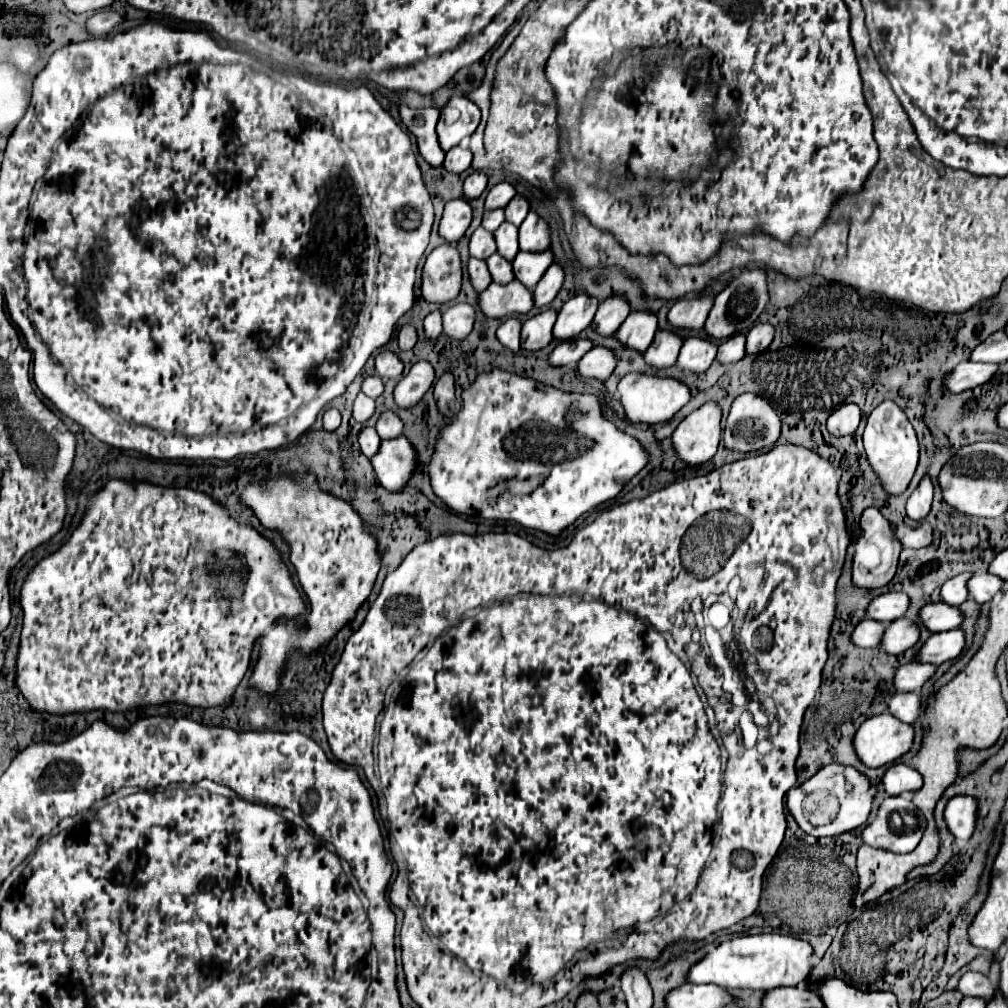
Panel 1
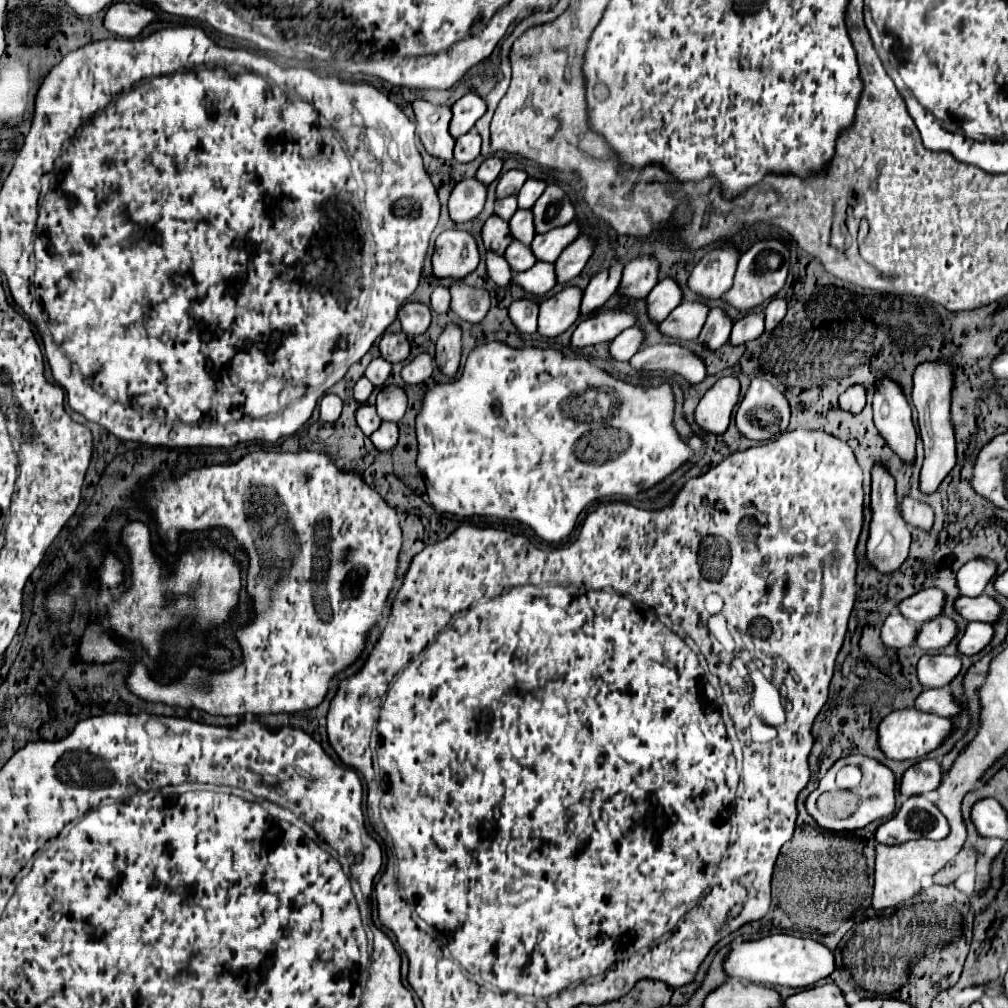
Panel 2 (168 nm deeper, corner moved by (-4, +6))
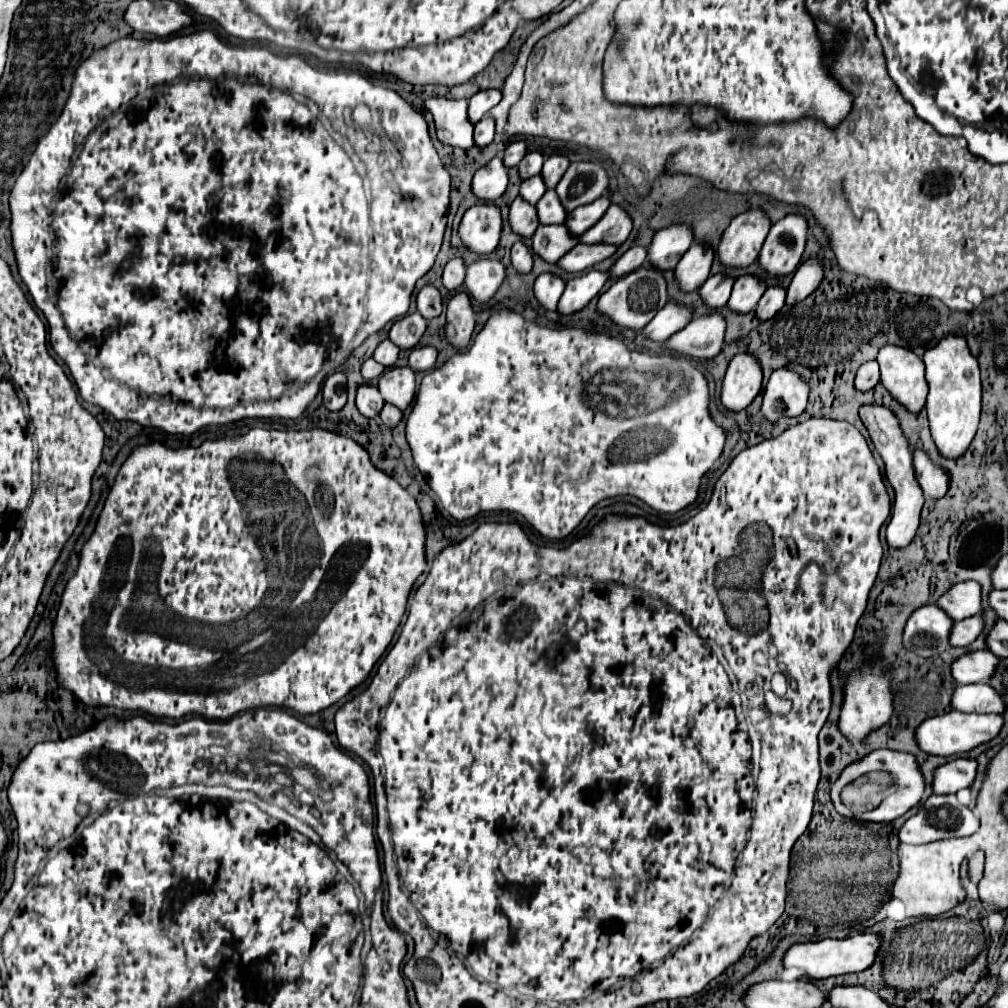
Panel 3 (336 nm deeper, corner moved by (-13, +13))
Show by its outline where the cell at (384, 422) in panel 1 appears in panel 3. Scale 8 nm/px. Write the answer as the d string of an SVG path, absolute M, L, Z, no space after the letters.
M392 367L380 377L378 389L386 403L406 411L416 395L416 375L410 367Z

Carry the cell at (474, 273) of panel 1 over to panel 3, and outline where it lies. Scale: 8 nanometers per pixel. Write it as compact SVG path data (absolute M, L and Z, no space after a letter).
M518 241L512 245L512 253L510 253L510 261L512 267L520 273L528 273L532 269L532 251L526 247L526 243Z

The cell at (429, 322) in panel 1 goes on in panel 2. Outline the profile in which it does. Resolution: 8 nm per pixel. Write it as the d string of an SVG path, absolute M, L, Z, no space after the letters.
M437 286L431 294L431 308L439 314L447 312L449 310L449 302L451 302L451 296L449 296L449 288L445 286Z

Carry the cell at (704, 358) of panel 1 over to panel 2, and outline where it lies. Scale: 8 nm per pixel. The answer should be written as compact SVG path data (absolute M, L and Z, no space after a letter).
M713 308L699 334L699 342L705 344L709 350L717 350L729 340L731 328L733 320L727 316L727 312L723 308Z

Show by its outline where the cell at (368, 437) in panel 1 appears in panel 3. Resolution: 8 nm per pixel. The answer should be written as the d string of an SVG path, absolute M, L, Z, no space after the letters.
M360 385L358 387L358 395L356 395L356 407L358 411L368 417L368 419L374 419L380 415L382 407L384 407L384 399L382 395L378 393L378 389L374 385Z

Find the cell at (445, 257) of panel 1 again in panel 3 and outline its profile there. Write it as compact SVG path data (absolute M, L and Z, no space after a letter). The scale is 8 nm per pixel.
M478 203L470 207L458 227L458 237L470 253L490 255L500 239L502 217L492 203Z

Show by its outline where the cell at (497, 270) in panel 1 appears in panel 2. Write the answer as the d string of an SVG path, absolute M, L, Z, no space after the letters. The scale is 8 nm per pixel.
M517 240L507 248L505 258L509 260L509 266L511 266L513 272L525 272L537 262L535 256L533 256L533 250L529 246L517 242Z

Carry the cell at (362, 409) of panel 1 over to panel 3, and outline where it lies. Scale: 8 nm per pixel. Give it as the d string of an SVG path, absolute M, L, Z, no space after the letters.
M366 359L366 361L364 361L364 365L362 365L362 377L364 377L366 381L378 379L382 373L384 373L384 365L378 365L374 359Z

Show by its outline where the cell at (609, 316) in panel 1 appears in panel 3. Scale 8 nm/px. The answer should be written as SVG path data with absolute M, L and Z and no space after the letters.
M672 225L670 229L662 229L652 237L646 261L658 271L670 271L676 267L690 245L690 229L686 229L686 225Z

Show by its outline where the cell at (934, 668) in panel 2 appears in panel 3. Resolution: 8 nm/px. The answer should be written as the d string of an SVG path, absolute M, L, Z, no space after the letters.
M988 649L966 651L964 655L960 655L952 661L950 673L958 685L984 683L994 673L996 665L998 665L998 657L992 655Z

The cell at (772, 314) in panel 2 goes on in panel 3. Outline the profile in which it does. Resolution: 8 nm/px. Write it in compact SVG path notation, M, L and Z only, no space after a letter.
M810 259L806 263L802 263L794 277L792 283L788 287L786 293L786 305L796 305L802 299L806 299L822 281L822 261L820 259Z

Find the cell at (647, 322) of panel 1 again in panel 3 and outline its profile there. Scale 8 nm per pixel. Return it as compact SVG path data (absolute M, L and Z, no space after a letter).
M692 245L674 269L674 281L676 281L678 289L682 293L698 291L700 285L710 275L712 259L714 259L712 249L706 249L706 245Z

